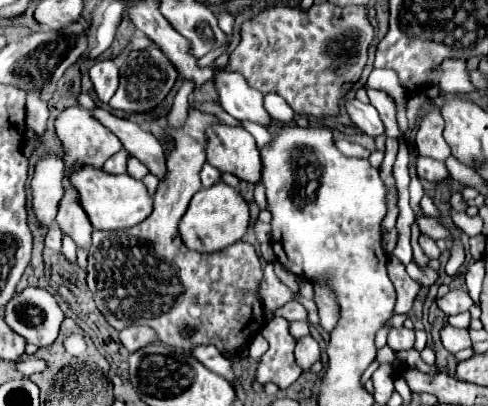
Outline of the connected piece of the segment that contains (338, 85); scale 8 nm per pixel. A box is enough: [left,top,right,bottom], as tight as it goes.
[227,2,373,116]

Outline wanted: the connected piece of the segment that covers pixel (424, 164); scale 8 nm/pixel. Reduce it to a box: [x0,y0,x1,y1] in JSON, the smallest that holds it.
[417,156,449,182]

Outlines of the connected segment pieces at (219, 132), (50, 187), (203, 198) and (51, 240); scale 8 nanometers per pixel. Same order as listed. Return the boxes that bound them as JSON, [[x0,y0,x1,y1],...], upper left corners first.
[[207,122,261,184],[31,154,63,226],[179,182,249,252],[45,226,63,250]]

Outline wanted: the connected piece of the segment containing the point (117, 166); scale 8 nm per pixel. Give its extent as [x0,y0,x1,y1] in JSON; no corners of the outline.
[103,150,129,174]

